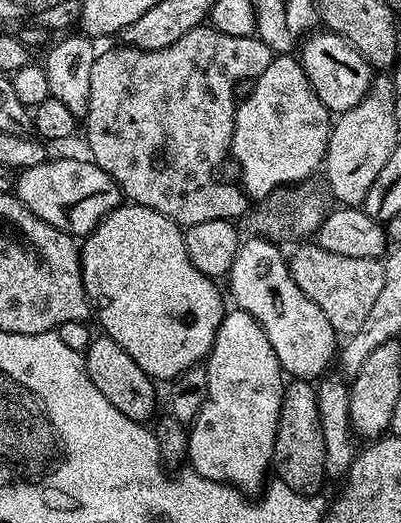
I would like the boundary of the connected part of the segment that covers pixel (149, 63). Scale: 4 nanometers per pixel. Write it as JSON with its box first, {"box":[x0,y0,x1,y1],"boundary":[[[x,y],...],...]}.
{"box":[85,26,273,226],"boundary":[[[200,26],[189,30],[189,34],[177,38],[177,42],[173,42],[161,50],[149,50],[146,52],[140,48],[130,46],[118,47],[111,48],[108,52],[100,51],[93,62],[93,78],[89,78],[89,110],[85,117],[85,123],[87,123],[87,148],[91,151],[88,152],[90,159],[94,160],[97,166],[101,166],[101,170],[105,170],[105,174],[109,174],[109,178],[113,178],[113,182],[118,186],[120,193],[130,203],[140,204],[149,210],[157,210],[157,214],[169,218],[173,223],[180,226],[196,224],[197,222],[213,222],[214,220],[235,222],[238,221],[238,216],[240,218],[246,217],[249,212],[247,193],[243,191],[238,183],[226,184],[225,181],[218,180],[215,177],[215,171],[218,170],[219,163],[223,159],[228,159],[231,150],[231,139],[235,133],[235,110],[237,107],[235,87],[242,80],[248,79],[247,81],[250,81],[263,73],[265,66],[269,66],[269,62],[273,58],[271,48],[265,46],[265,42],[261,42],[256,35],[233,38],[233,34],[221,34],[217,29],[210,26]]]}

